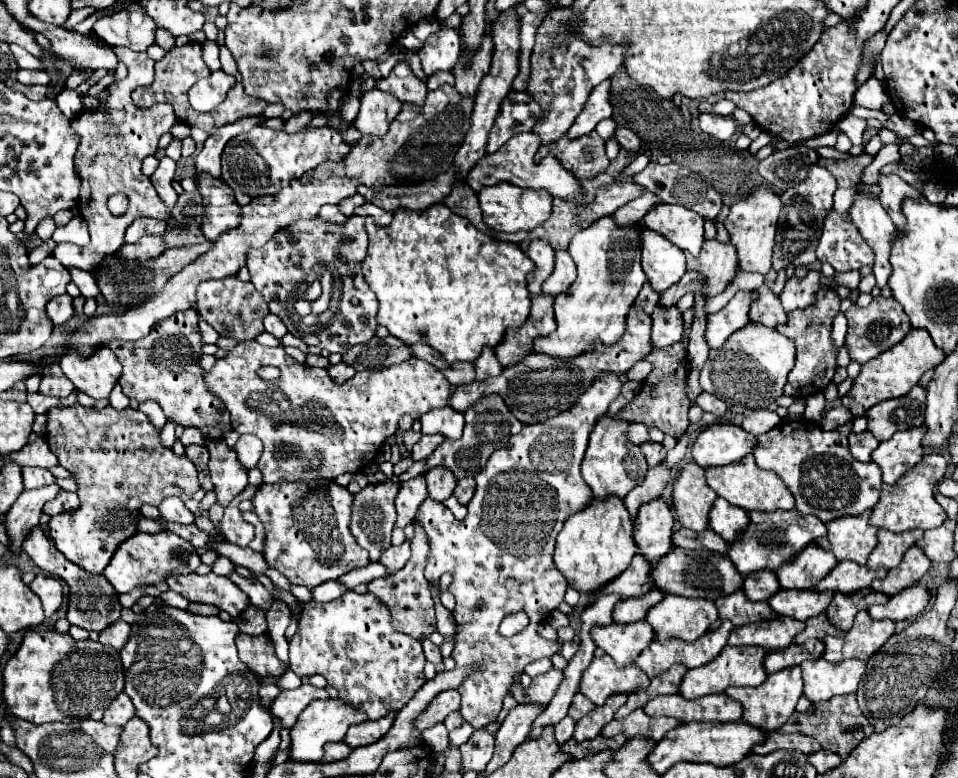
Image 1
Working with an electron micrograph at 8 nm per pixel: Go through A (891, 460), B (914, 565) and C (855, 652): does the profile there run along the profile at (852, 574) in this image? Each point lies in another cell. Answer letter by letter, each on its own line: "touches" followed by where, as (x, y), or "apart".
A: apart
B: touches (878, 578)
C: apart

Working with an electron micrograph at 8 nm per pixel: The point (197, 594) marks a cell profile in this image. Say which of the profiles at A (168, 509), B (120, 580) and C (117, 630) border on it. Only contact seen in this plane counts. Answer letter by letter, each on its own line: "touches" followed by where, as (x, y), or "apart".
A: apart
B: touches (180, 573)
C: apart

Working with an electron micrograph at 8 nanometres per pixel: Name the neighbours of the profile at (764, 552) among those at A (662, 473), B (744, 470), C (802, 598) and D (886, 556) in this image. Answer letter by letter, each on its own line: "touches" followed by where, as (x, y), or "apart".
A: apart
B: touches (772, 510)
C: apart
D: apart

